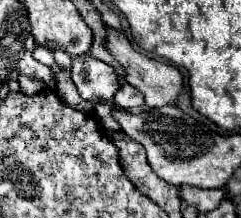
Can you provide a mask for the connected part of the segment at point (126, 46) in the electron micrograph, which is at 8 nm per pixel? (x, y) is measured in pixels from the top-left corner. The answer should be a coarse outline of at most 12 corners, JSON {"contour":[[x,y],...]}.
{"contour":[[105,26],[105,46],[149,108],[173,104],[181,72]]}

